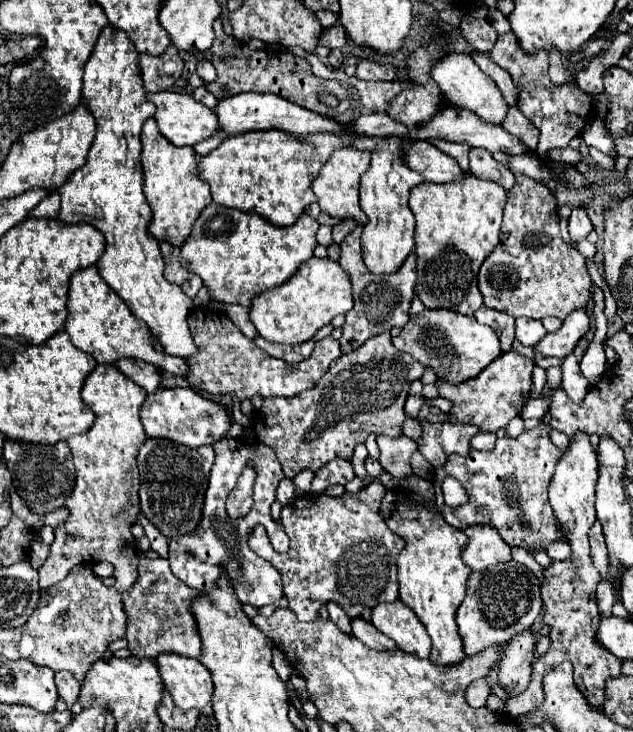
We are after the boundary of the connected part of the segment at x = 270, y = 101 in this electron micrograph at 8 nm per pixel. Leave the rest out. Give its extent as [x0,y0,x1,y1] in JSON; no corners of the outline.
[214,92,346,136]

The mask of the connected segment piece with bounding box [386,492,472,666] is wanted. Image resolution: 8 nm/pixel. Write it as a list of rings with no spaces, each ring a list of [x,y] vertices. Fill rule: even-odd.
[[[404,492],[396,496],[390,518],[386,520],[388,528],[404,538],[406,546],[398,554],[398,582],[400,582],[400,600],[410,606],[424,628],[432,638],[430,660],[440,666],[450,666],[464,660],[464,650],[460,646],[460,634],[456,630],[456,606],[464,600],[466,582],[472,568],[462,560],[462,550],[466,548],[466,534],[458,528],[448,526],[440,512],[432,512],[424,498],[416,492]],[[410,498],[418,508],[410,508],[406,502]]]

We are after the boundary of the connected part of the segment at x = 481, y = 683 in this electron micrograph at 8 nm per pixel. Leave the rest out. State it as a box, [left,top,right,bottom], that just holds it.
[464,678,490,708]

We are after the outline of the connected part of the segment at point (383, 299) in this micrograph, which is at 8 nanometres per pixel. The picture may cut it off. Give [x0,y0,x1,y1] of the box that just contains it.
[340,226,416,354]

